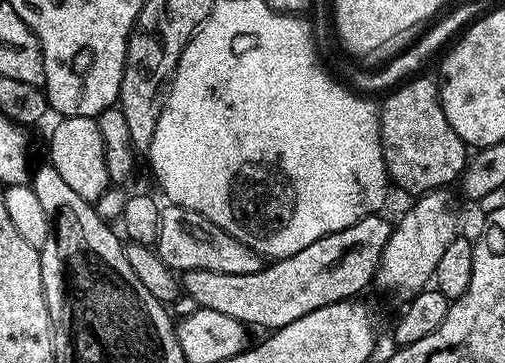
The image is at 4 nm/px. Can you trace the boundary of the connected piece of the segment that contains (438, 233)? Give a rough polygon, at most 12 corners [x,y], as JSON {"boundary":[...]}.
{"boundary":[[449,191],[424,192],[391,227],[376,284],[402,302],[459,235]]}

